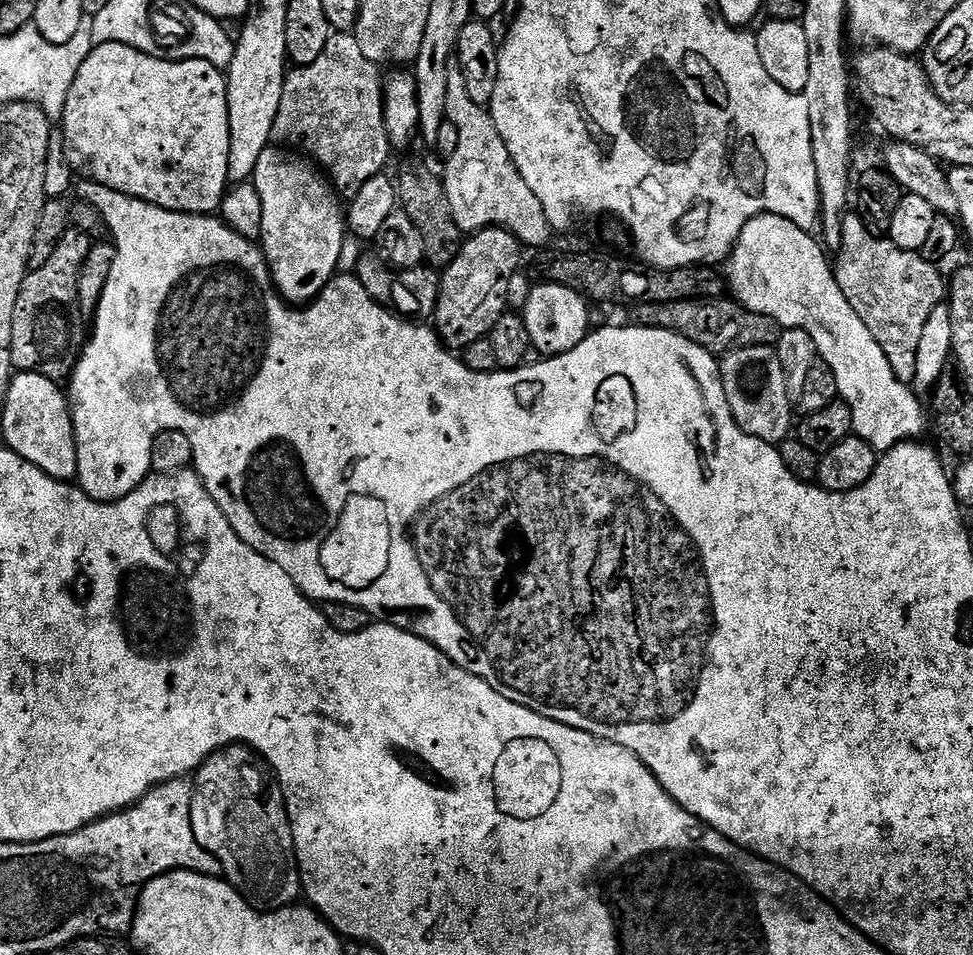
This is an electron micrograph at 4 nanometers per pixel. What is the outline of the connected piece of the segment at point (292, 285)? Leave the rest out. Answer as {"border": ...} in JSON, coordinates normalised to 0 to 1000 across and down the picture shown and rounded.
{"border":[[[288,153],[269,157],[261,192],[265,207],[269,207],[269,241],[265,255],[280,284],[281,298],[289,314],[297,319],[316,320],[347,285],[347,270],[356,246],[356,226],[351,214],[349,218],[350,210],[342,194],[311,162]]]}

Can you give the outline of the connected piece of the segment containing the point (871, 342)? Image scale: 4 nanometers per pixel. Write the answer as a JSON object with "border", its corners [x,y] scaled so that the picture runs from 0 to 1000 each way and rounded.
{"border":[[[795,224],[777,226],[771,232],[767,232],[767,237],[758,249],[758,253],[752,259],[752,267],[749,268],[746,273],[746,282],[748,281],[748,289],[746,285],[746,297],[757,318],[771,324],[773,327],[787,329],[791,333],[795,333],[795,337],[800,337],[803,345],[822,343],[824,347],[828,348],[835,356],[835,361],[838,364],[840,374],[842,374],[845,379],[847,376],[848,383],[855,388],[855,398],[859,401],[859,406],[863,409],[864,417],[867,418],[864,419],[866,426],[874,429],[874,434],[876,435],[876,452],[879,453],[879,455],[886,458],[901,475],[908,475],[914,473],[921,465],[937,463],[942,459],[949,458],[946,455],[950,452],[950,436],[952,440],[952,431],[951,428],[949,431],[941,421],[941,418],[943,418],[942,412],[938,409],[934,403],[928,402],[928,400],[919,392],[917,384],[906,366],[906,362],[900,357],[898,350],[894,350],[890,337],[886,337],[886,333],[882,333],[882,329],[878,329],[878,325],[874,318],[869,316],[869,312],[859,295],[856,277],[853,275],[852,269],[851,272],[847,269],[848,261],[845,259],[844,252],[840,250],[840,248],[839,251],[835,248],[835,245],[831,245],[827,240],[823,239],[818,230],[809,230],[807,226],[797,226]]]}

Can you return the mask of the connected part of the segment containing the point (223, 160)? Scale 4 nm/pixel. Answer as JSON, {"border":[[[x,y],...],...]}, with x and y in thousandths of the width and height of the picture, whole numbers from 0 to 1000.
{"border":[[[98,47],[94,57],[84,65],[80,77],[70,95],[70,102],[64,114],[66,121],[66,156],[75,181],[98,188],[111,197],[121,199],[131,205],[137,205],[151,214],[160,214],[176,222],[196,222],[198,224],[218,224],[225,219],[235,196],[234,171],[236,170],[236,124],[234,123],[234,85],[225,71],[216,69],[211,63],[170,63],[168,58],[152,58],[132,47]]]}

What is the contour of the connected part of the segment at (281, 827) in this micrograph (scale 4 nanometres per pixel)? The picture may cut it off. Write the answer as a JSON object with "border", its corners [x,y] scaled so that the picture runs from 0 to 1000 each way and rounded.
{"border":[[[236,779],[232,783],[225,783],[219,792],[210,795],[199,809],[197,868],[206,885],[216,894],[220,894],[220,898],[224,898],[229,920],[252,942],[271,953],[291,953],[303,948],[307,943],[304,941],[309,941],[310,938],[304,883],[300,876],[300,862],[296,860],[295,853],[274,854],[271,851],[272,805],[262,798],[264,799],[259,784],[250,779]]]}

